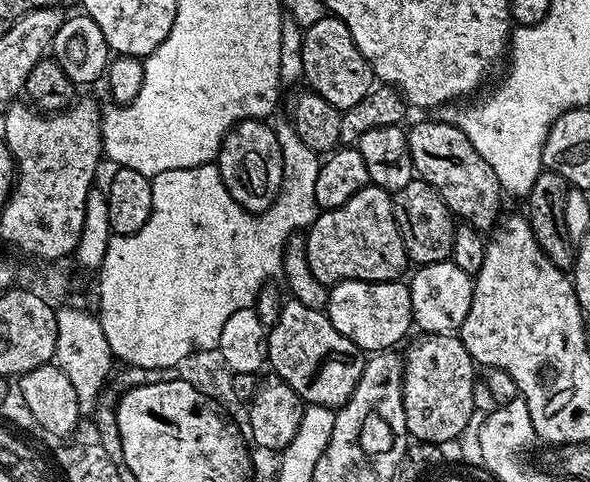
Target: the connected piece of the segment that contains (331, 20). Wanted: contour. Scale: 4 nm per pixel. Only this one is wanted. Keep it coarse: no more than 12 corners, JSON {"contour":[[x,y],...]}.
{"contour":[[340,18],[303,30],[303,78],[340,112],[376,85]]}

